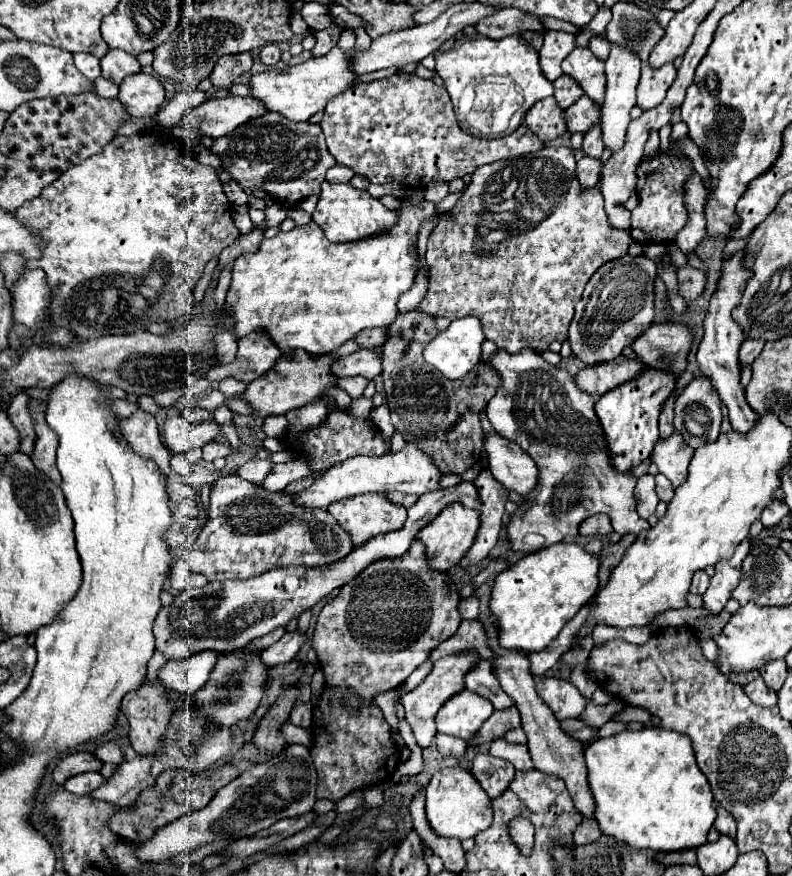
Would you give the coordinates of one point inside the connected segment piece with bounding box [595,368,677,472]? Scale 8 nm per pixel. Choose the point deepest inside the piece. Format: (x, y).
(628, 415)

